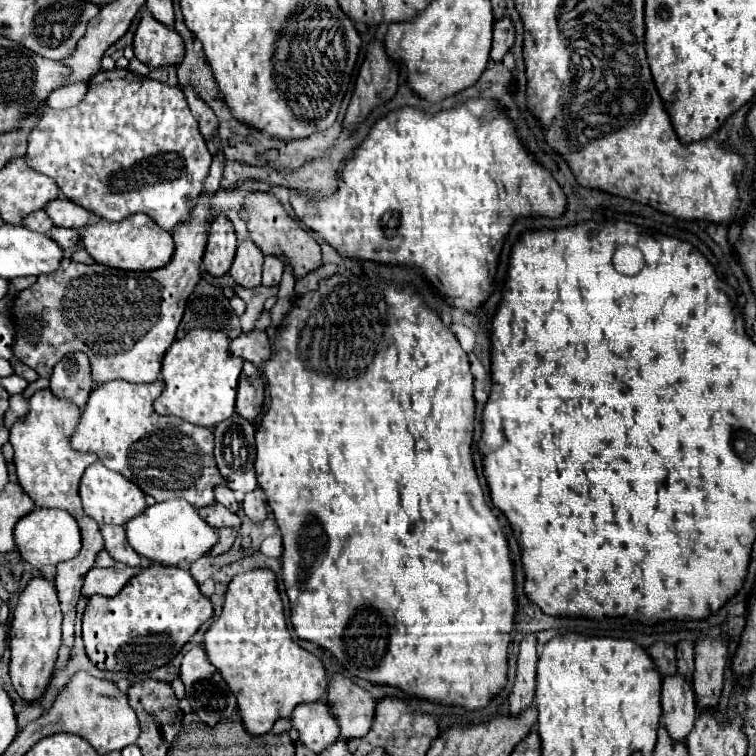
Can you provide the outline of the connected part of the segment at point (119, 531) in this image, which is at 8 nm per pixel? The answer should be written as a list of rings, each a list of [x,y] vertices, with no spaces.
[[[102,525],[100,527],[102,537],[106,541],[106,551],[114,557],[114,561],[120,561],[130,567],[140,567],[140,555],[128,545],[124,527],[120,525]]]

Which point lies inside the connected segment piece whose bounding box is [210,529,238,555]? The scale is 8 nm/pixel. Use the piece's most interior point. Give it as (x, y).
(227, 536)

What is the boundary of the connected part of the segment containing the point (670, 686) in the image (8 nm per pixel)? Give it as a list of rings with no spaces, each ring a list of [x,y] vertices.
[[[682,675],[664,677],[662,683],[662,725],[672,741],[684,743],[696,721],[692,683]]]

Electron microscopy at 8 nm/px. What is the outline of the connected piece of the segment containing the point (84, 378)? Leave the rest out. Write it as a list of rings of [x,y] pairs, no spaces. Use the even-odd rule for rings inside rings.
[[[70,353],[58,361],[50,379],[50,389],[56,397],[74,401],[82,411],[92,391],[88,357],[84,353]]]

